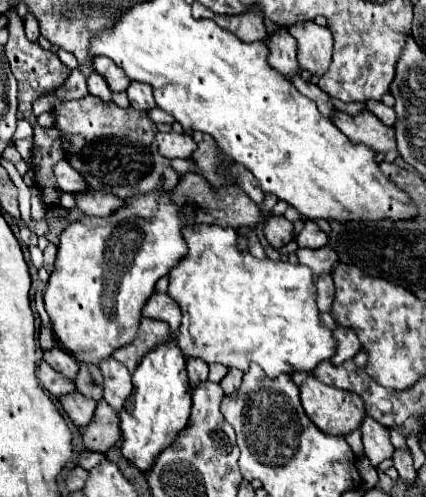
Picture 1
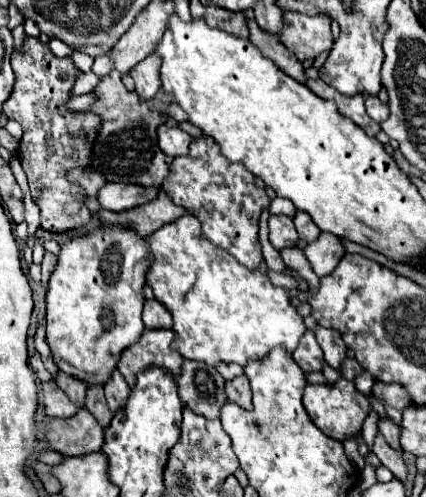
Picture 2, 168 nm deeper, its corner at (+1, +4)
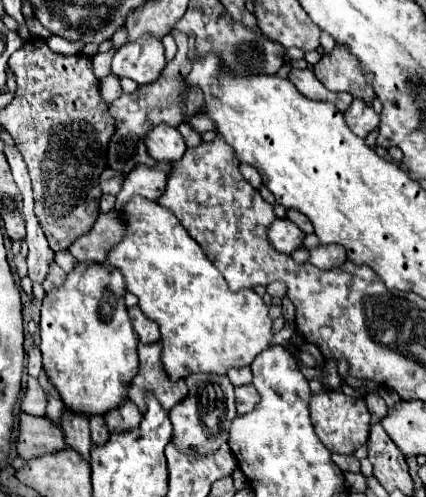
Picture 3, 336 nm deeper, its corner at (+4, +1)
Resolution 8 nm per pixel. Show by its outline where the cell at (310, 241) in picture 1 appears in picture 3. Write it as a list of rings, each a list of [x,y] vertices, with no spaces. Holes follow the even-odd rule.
[[[290,208],[290,210],[288,210],[288,220],[292,220],[300,230],[304,230],[304,234],[312,234],[312,232],[314,232],[312,222],[310,222],[310,220],[300,212],[300,210]]]

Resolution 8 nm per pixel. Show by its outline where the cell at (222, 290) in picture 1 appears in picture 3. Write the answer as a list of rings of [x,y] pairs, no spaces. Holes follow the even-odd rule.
[[[132,196],[122,210],[118,210],[124,218],[126,232],[122,240],[108,250],[106,264],[120,270],[124,274],[126,290],[138,298],[138,306],[146,318],[158,324],[162,354],[160,362],[172,382],[184,378],[192,372],[206,374],[226,374],[230,368],[250,366],[250,362],[268,348],[272,340],[272,320],[268,316],[268,308],[262,298],[244,288],[240,292],[232,292],[224,282],[224,276],[204,258],[198,242],[188,236],[180,220],[166,208],[156,202],[148,202],[146,198]]]

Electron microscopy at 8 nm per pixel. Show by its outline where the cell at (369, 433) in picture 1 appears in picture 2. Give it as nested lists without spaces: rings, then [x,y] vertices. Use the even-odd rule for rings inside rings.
[[[377,433],[377,437],[375,437],[373,453],[379,457],[379,461],[381,461],[387,469],[391,469],[391,471],[393,471],[393,475],[395,475],[397,479],[401,479],[401,481],[403,481],[403,479],[407,477],[407,467],[405,467],[405,463],[403,463],[401,453],[393,451],[393,449],[387,445],[387,441],[383,439],[383,435],[381,435],[381,433]]]

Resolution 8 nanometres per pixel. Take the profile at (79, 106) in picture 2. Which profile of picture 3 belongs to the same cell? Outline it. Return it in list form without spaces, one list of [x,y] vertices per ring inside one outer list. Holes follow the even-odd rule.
[[[114,74],[102,78],[100,80],[100,94],[102,94],[102,100],[106,100],[106,102],[114,102],[118,96],[122,96],[120,78]]]

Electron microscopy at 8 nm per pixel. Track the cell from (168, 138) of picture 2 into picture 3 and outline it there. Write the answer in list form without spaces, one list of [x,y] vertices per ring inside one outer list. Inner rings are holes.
[[[158,124],[156,128],[152,128],[146,134],[144,142],[150,158],[154,158],[156,162],[176,162],[186,152],[182,134],[168,124]]]

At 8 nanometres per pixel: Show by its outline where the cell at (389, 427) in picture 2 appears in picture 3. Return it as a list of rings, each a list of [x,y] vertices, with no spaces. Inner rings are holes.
[[[366,394],[364,396],[364,402],[366,402],[366,406],[368,406],[368,410],[372,412],[372,424],[378,424],[382,418],[384,418],[384,414],[386,414],[386,404],[384,404],[384,400],[378,396],[378,394]]]

